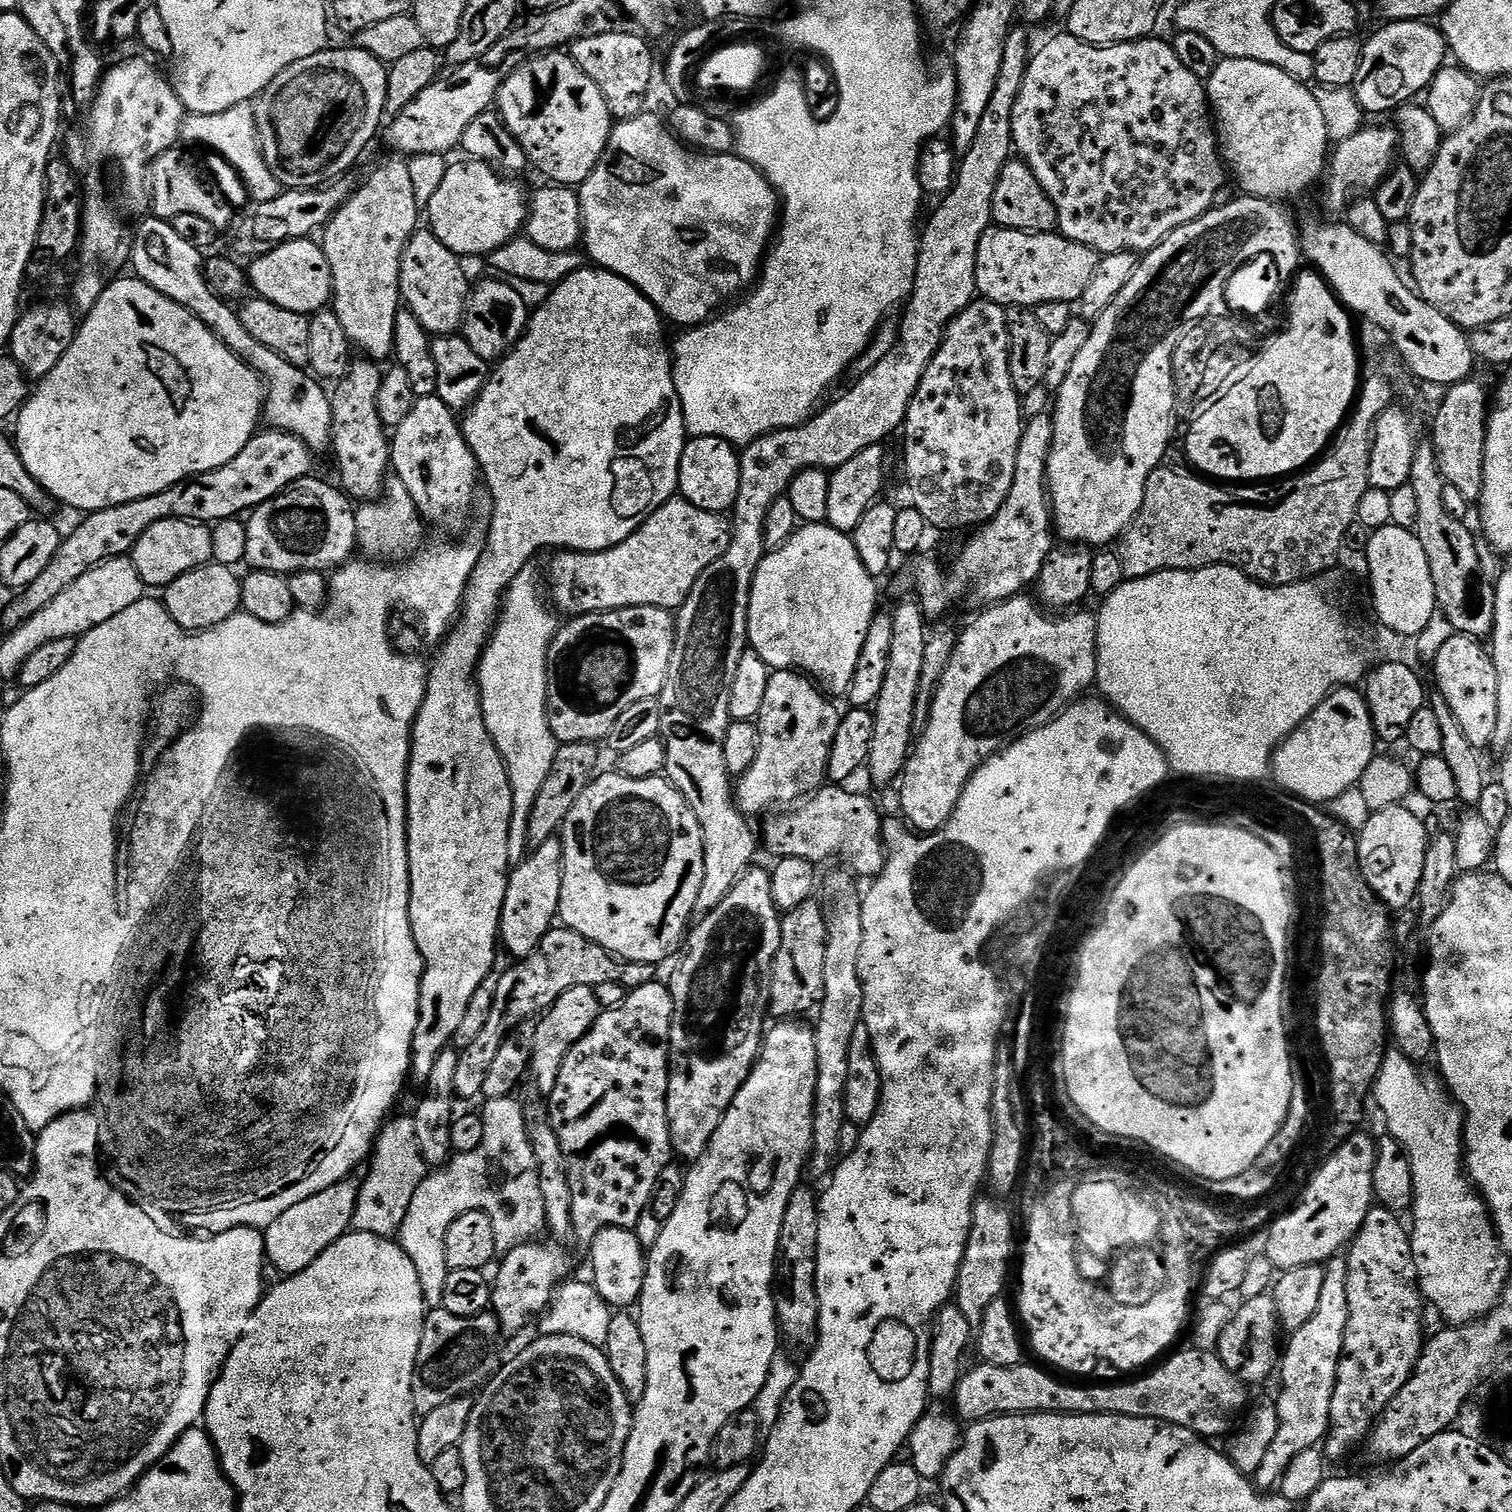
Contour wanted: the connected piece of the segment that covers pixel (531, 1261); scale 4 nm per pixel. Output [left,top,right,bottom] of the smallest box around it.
[490,1242,568,1333]

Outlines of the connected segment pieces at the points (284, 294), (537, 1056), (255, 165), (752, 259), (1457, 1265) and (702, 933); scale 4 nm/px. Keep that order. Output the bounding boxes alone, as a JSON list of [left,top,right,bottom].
[[247,239,332,316],[528,986,601,1098],[180,103,282,201],[578,110,778,326],[1374,1050,1510,1326],[668,866,782,1162]]

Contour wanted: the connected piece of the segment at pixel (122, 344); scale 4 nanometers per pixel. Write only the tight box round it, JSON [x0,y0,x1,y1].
[15,278,265,514]

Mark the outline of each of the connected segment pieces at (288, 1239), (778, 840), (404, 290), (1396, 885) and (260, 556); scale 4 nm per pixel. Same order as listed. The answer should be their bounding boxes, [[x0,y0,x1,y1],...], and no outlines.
[[264,1178,361,1276],[763,786,886,877],[400,230,470,337],[1358,803,1430,912],[246,478,357,572]]

